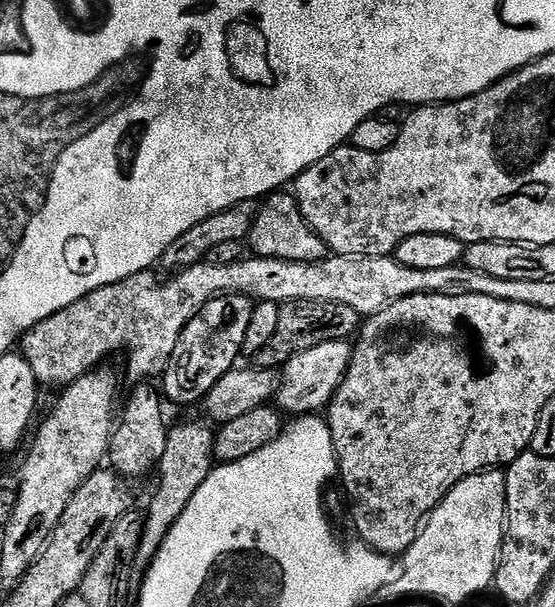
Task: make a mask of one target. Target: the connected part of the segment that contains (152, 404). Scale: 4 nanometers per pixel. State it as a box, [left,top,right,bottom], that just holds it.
[108,382,168,478]

